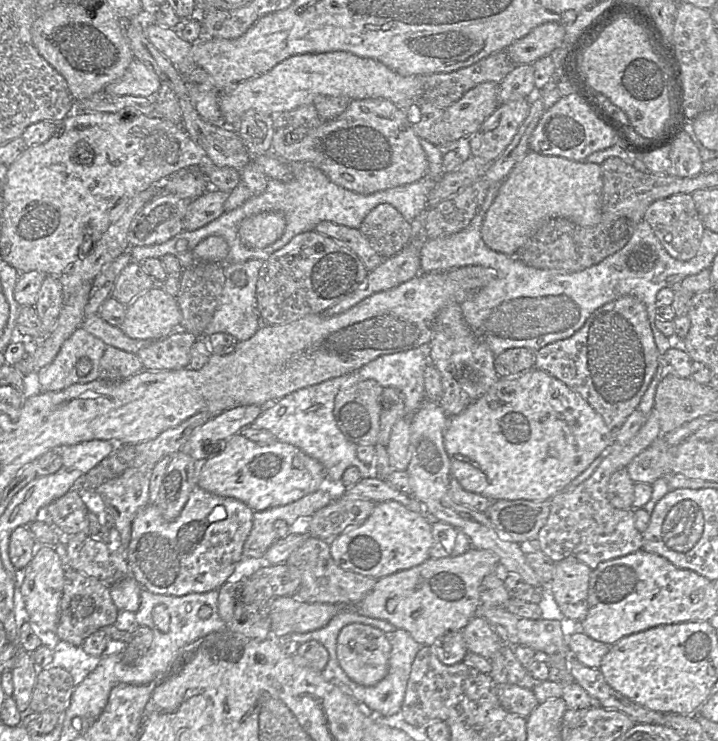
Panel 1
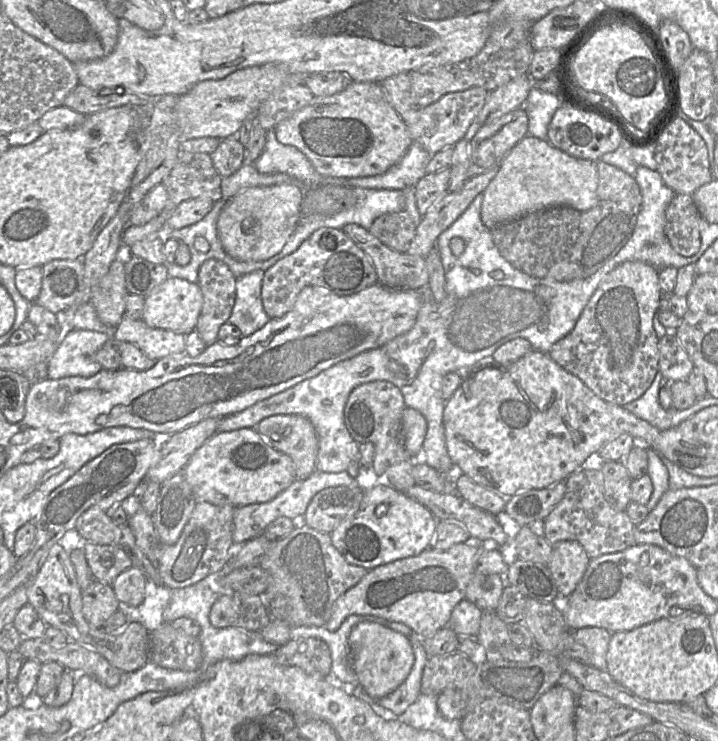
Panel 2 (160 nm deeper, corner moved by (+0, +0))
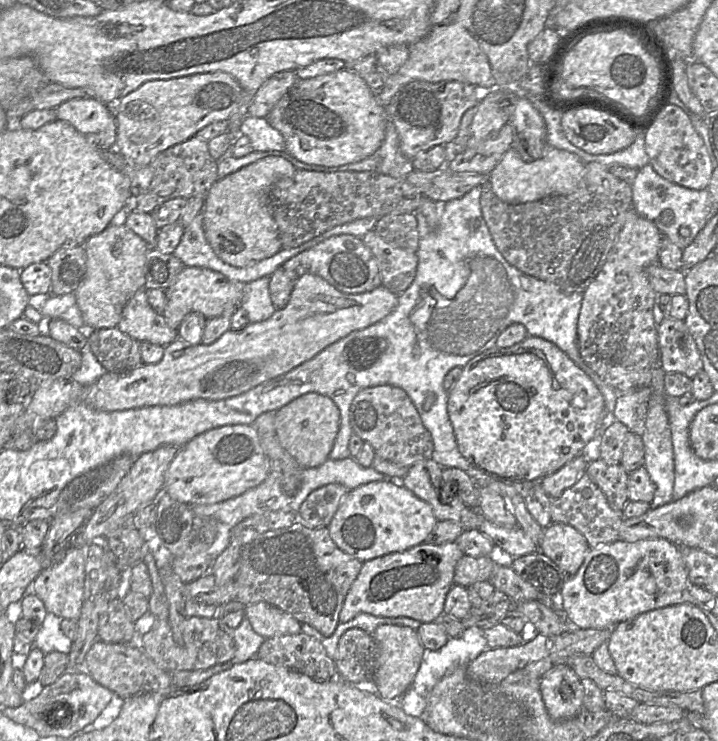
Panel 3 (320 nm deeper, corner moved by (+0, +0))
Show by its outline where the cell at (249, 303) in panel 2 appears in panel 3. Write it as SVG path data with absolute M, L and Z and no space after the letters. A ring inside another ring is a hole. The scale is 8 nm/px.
M269 276L244 284L239 306L247 311L250 323L270 318L276 311L269 293Z

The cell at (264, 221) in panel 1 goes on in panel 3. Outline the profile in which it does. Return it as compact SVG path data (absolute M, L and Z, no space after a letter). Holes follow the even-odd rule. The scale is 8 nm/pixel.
M268 156L217 180L204 200L203 228L215 254L234 267L248 267L282 249L279 231L271 211L270 191L280 178L289 177L296 168L286 159Z

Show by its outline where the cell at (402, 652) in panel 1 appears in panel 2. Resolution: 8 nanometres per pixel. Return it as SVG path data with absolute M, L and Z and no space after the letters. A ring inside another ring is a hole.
M416 635L409 636L414 663L406 679L390 694L376 699L382 707L398 715L403 713L420 694L421 678L428 655L424 649L422 639Z

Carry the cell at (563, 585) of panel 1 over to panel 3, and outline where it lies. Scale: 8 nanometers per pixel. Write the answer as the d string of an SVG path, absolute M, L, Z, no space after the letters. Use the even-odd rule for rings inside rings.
M551 523L544 529L539 544L539 551L557 564L568 577L577 573L590 549L579 531L559 523Z

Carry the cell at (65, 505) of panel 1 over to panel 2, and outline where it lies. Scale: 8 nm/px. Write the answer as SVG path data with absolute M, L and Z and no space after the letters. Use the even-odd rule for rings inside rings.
M90 508L82 514L76 529L86 541L93 544L118 545L121 539L120 527L113 522L109 511L99 508Z

